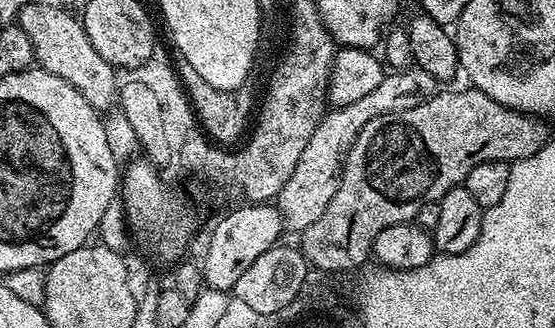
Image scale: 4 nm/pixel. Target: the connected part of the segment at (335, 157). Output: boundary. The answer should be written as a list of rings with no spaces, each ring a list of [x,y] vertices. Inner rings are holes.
[[[410,66],[402,72],[390,71],[364,98],[358,98],[342,108],[334,107],[333,112],[326,111],[321,121],[315,126],[315,134],[303,146],[303,154],[299,154],[299,162],[291,178],[287,178],[287,186],[277,195],[275,207],[281,212],[281,218],[286,229],[294,228],[294,233],[300,232],[311,222],[322,216],[327,210],[327,202],[335,198],[335,190],[341,181],[341,168],[345,165],[345,156],[351,150],[359,130],[371,122],[371,118],[379,118],[383,114],[391,114],[399,110],[407,110],[411,106],[419,106],[424,100],[430,100],[439,90],[439,81],[427,70]]]

